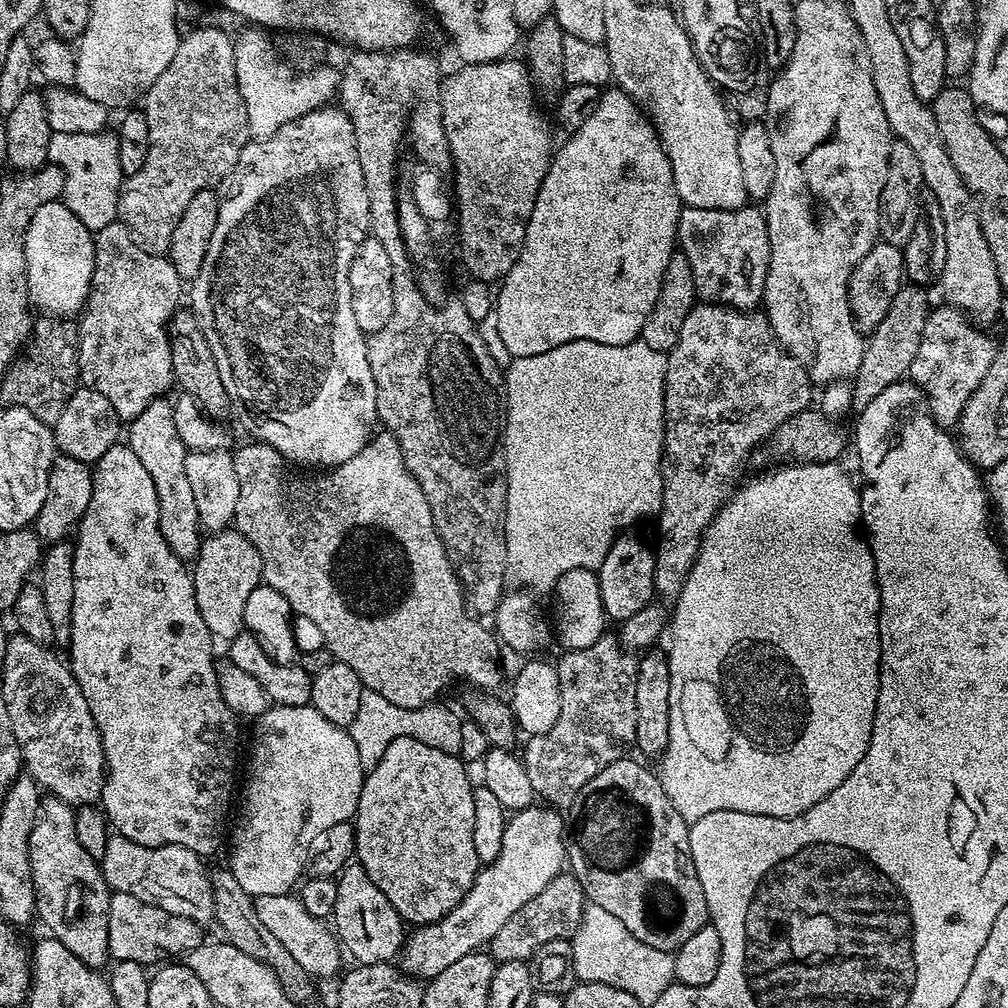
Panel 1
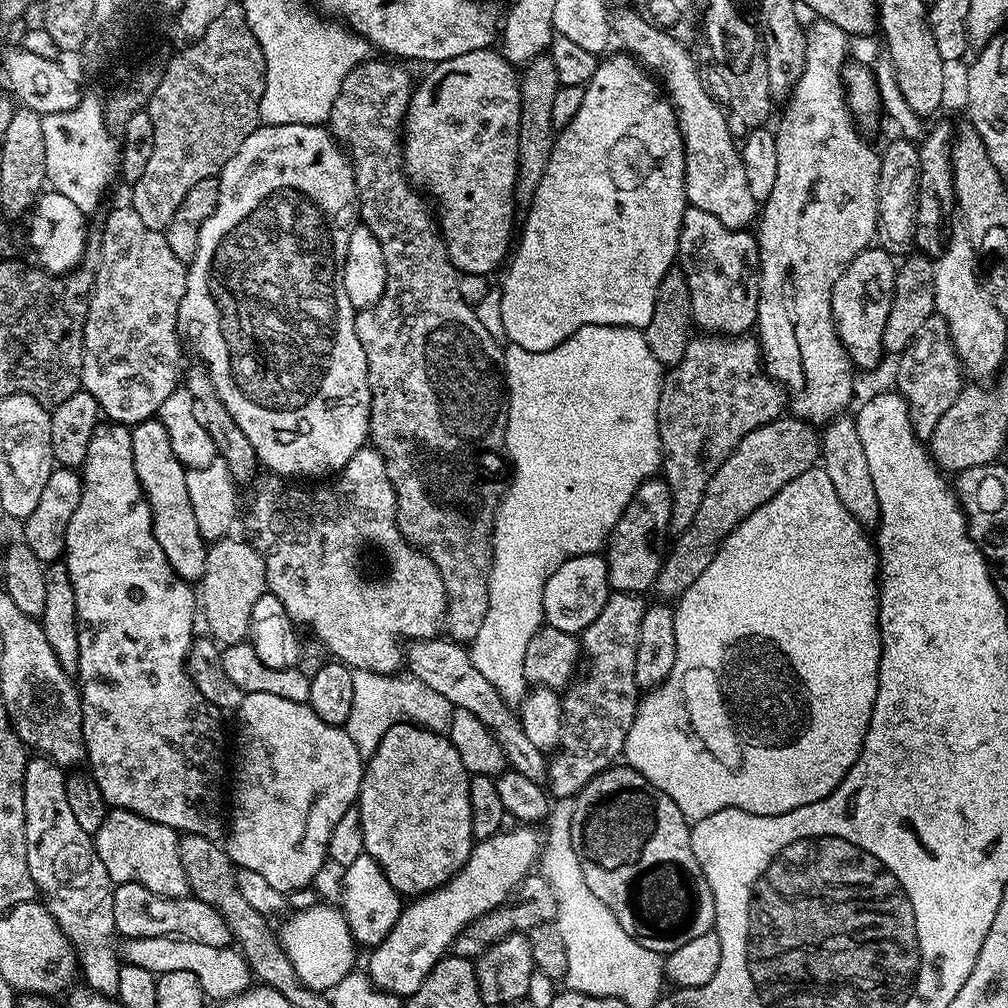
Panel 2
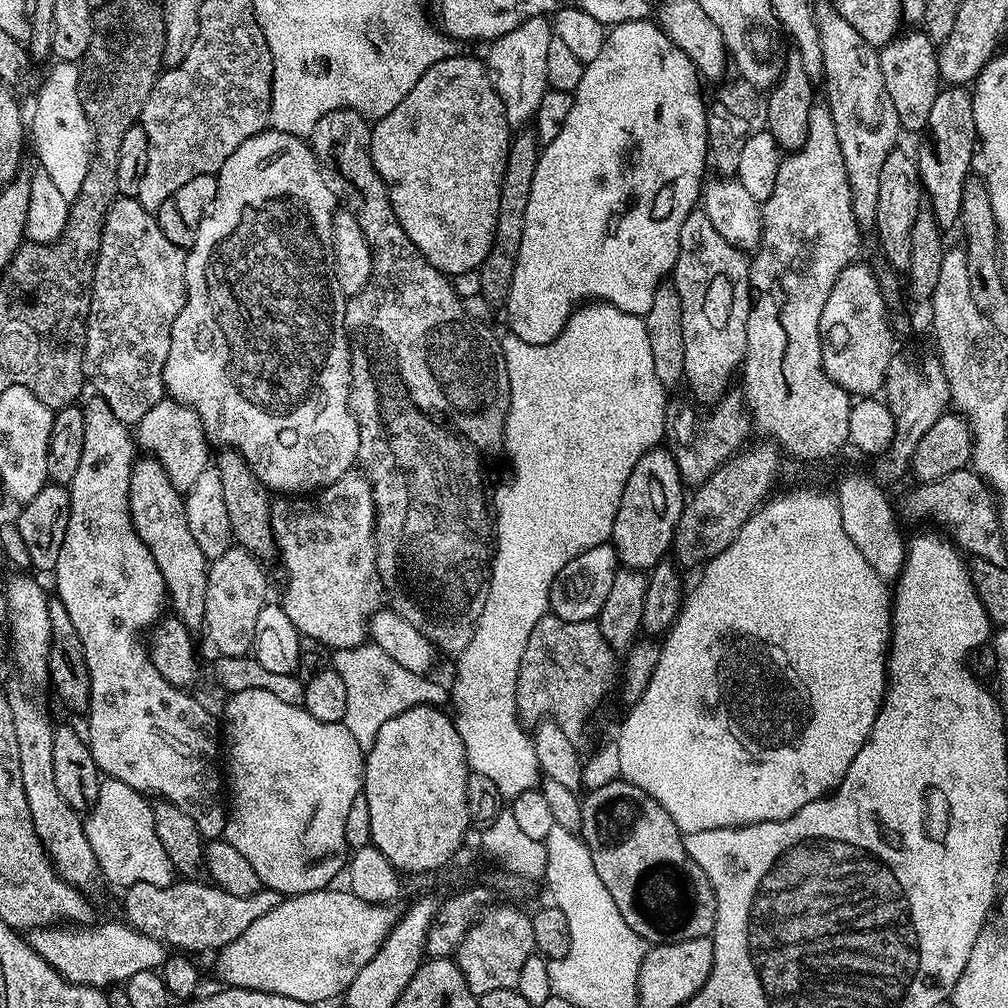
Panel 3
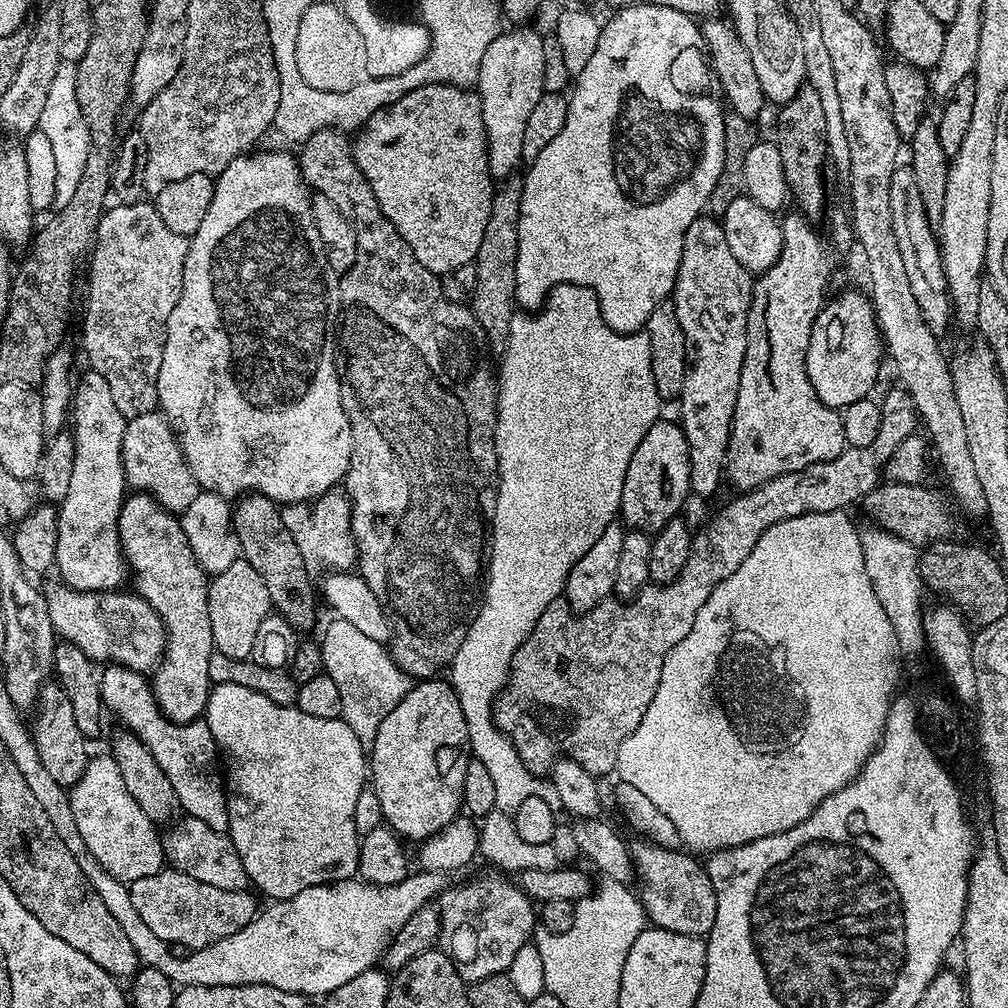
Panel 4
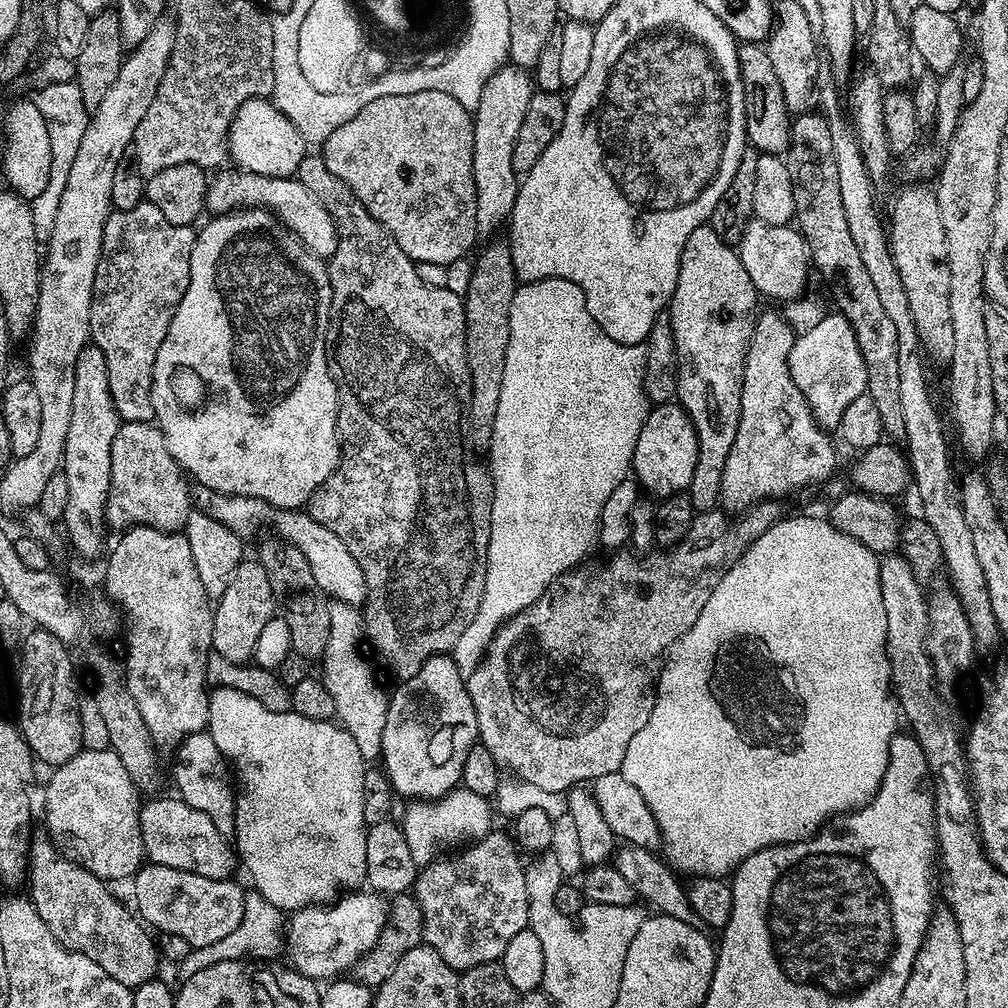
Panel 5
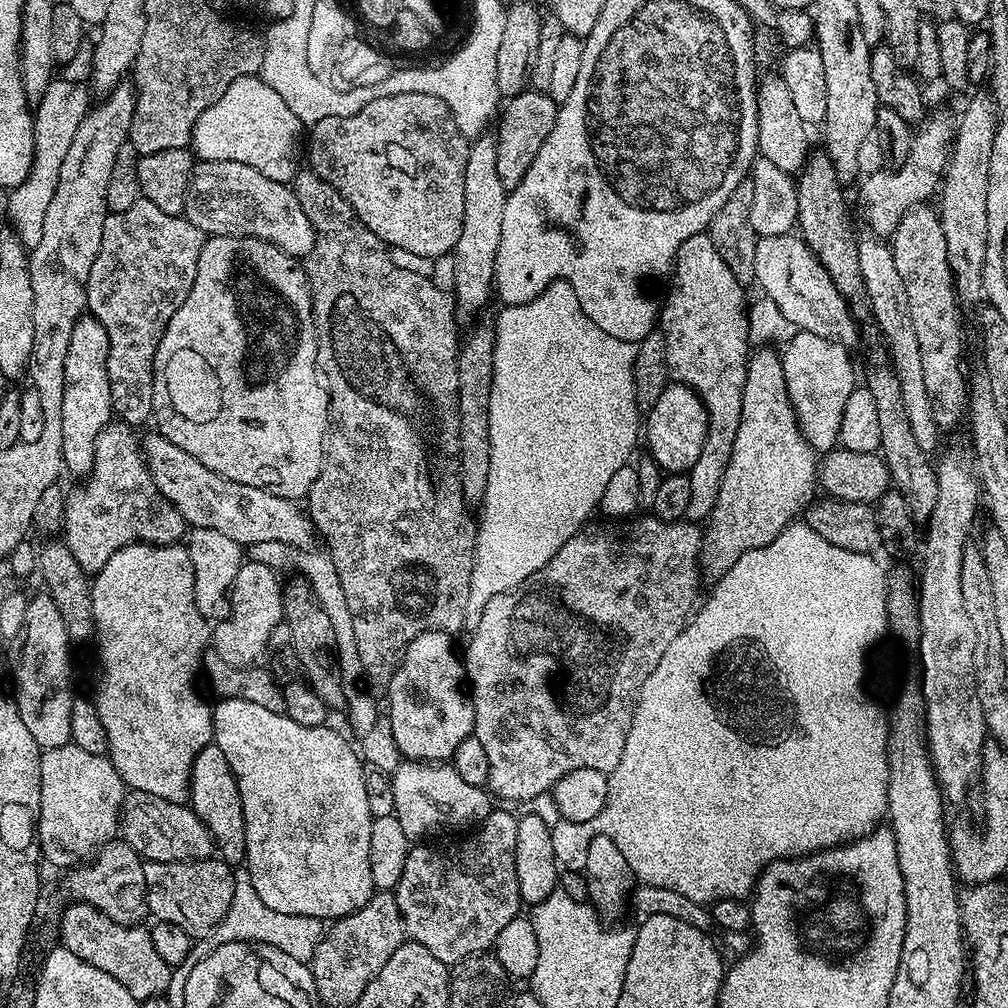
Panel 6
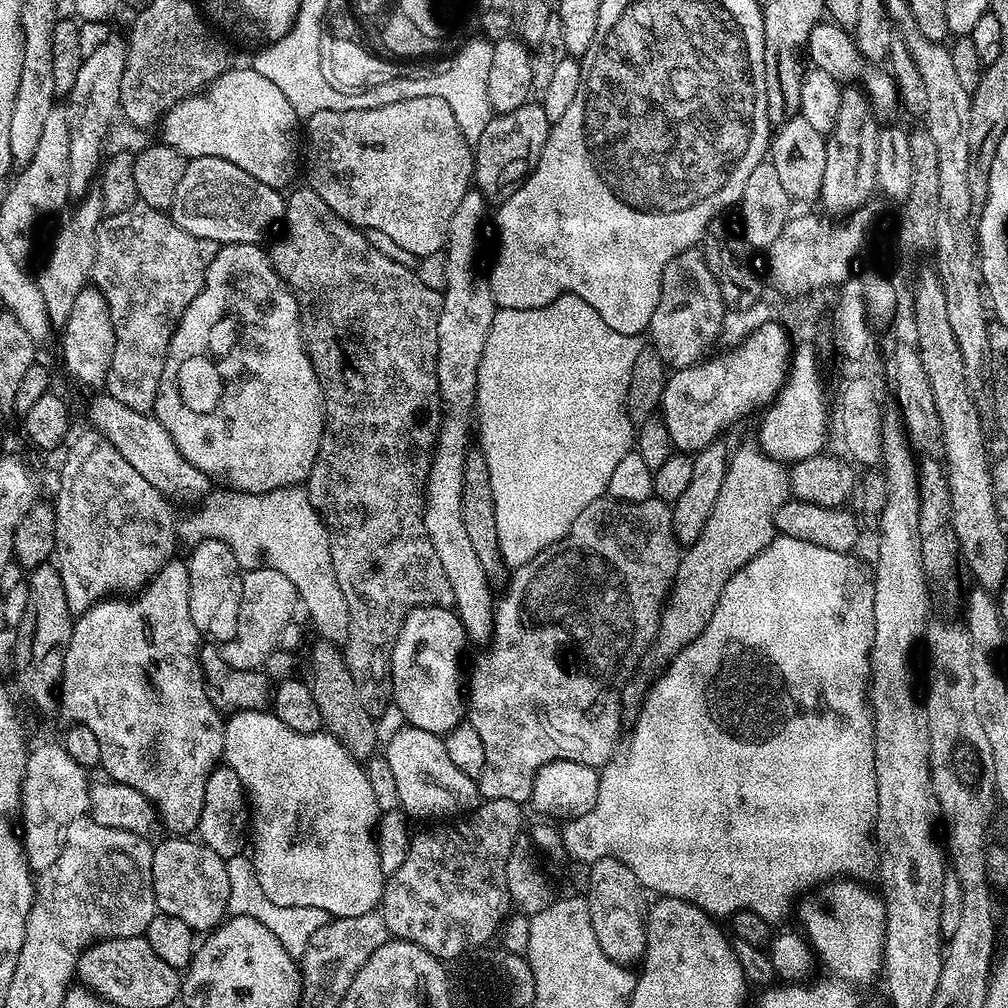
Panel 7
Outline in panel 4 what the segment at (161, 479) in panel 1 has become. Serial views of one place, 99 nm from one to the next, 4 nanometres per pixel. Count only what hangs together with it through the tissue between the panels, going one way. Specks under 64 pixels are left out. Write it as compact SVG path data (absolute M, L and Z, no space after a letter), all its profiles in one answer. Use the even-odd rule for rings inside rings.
M136 492L125 499L124 505L120 508L118 530L120 531L120 549L124 552L124 559L127 567L130 569L131 575L132 572L136 575L136 587L134 587L135 591L157 612L158 615L160 615L161 621L163 622L167 632L167 648L164 649L163 659L160 660L158 667L151 673L150 676L150 683L154 698L158 702L158 706L161 710L164 711L164 715L176 724L185 724L191 720L201 719L204 715L204 708L208 704L209 691L213 685L212 679L210 678L210 658L212 657L214 649L212 646L212 635L210 634L210 610L208 609L209 577L202 570L202 566L198 566L198 562L194 558L194 554L186 542L186 534L182 530L177 513L167 512L167 510L162 507L156 499L149 496L148 493Z

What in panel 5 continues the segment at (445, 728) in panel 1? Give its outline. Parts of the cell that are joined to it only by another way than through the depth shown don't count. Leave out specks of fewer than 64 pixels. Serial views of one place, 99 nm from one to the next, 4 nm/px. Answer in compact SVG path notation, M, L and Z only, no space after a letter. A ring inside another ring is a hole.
M329 603L330 632L328 645L322 657L324 673L322 679L326 690L334 697L335 719L354 738L365 762L380 760L382 730L386 730L386 710L389 693L376 681L366 657L360 653L362 648L362 616L355 607L348 604Z

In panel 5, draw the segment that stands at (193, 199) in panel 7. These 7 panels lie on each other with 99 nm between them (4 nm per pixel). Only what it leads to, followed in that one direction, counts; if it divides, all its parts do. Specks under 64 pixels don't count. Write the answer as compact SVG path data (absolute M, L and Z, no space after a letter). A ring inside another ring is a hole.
M224 166L209 179L206 208L212 214L224 214L237 206L267 208L285 228L289 228L313 254L327 262L336 249L336 227L326 214L326 208L298 179L266 177L258 173L245 172L237 166Z

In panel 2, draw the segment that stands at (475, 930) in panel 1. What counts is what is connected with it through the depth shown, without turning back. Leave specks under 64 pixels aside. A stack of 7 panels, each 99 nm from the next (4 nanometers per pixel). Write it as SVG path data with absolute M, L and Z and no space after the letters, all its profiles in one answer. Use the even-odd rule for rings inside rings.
M516 826L513 832L508 831L501 830L495 832L490 838L476 840L472 845L470 858L456 876L441 888L436 888L425 896L415 897L401 909L394 929L390 934L386 934L382 943L371 949L372 957L368 960L366 974L378 988L401 998L413 996L418 986L422 986L422 982L430 974L432 967L449 955L460 931L482 914L494 910L500 904L505 904L508 897L524 883L526 877L537 867L542 851L542 836L541 833L540 835L536 833L537 829L532 826Z

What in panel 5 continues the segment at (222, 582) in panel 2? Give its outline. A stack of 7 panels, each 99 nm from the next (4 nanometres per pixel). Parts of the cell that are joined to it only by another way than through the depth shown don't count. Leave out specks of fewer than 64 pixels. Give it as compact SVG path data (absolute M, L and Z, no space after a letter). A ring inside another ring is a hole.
M245 558L234 570L230 578L230 586L214 604L212 613L212 652L222 654L235 664L247 664L254 654L254 646L258 642L258 634L266 627L266 622L277 611L276 599L270 590L270 578L266 578L266 570L262 570L260 561Z

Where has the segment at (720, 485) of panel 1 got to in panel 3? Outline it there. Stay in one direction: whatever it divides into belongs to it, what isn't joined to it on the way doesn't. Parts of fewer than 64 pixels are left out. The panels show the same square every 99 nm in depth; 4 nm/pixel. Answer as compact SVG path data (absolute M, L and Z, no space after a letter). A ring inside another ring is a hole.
M739 391L725 392L712 406L709 412L704 412L701 416L692 408L684 408L666 424L666 440L678 466L678 474L692 490L706 482L706 478L710 478L714 470L721 468L731 456L741 451L745 447L744 439L747 438L748 432L753 431L748 405L744 403L744 397Z

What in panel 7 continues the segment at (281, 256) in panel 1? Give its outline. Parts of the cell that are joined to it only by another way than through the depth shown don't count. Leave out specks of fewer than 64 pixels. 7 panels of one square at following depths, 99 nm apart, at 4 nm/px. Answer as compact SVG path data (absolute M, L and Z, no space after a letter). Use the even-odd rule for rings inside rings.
M225 244L213 251L212 260L206 270L204 289L200 291L198 298L194 298L194 302L190 302L190 306L176 323L154 409L155 417L169 431L170 438L174 440L175 446L187 462L192 463L213 481L225 480L229 484L227 486L229 489L238 492L269 492L303 485L318 458L324 433L324 396L320 392L320 383L314 374L314 366L304 348L304 335L300 329L300 307L296 301L296 293L290 291L284 279L277 274L271 255L265 249L263 252L262 249L260 244Z

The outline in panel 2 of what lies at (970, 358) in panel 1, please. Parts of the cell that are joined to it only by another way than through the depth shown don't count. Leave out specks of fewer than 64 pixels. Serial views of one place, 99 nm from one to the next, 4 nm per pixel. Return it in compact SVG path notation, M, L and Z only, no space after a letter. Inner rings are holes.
M938 315L926 318L926 322L922 322L922 330L918 330L912 345L899 353L898 360L895 391L908 403L916 439L926 442L934 434L934 426L938 426L946 410L954 406L954 398L958 398L966 386L966 376L944 319Z

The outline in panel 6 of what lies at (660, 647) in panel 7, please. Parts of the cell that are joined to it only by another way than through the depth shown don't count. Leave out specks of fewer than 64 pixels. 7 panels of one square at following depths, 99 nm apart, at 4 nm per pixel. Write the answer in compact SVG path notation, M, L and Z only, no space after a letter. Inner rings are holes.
M772 346L757 347L748 358L746 386L742 394L742 422L738 422L738 438L734 438L734 450L730 454L730 466L726 466L726 475L722 478L722 490L718 490L718 502L714 502L714 510L708 517L706 527L702 532L704 544L700 547L700 567L703 575L707 579L709 576L709 581L715 582L730 570L730 566L734 566L734 562L738 562L738 558L742 558L742 554L746 554L750 550L758 550L762 546L774 542L774 538L778 538L778 534L782 534L782 530L793 523L803 513L804 509L813 503L814 497L817 495L815 492L818 492L818 453L815 448L810 446L810 442L806 442L806 438L798 426L796 411L786 390L786 374L782 370L780 352Z

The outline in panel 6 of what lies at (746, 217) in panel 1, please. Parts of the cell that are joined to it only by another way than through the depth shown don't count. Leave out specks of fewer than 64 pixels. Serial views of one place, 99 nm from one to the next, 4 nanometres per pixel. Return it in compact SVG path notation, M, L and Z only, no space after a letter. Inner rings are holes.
M707 231L686 238L678 246L671 280L668 297L662 300L658 328L666 342L669 377L694 390L708 411L702 454L698 454L698 462L686 473L690 478L687 519L704 522L711 516L714 502L718 502L718 490L722 490L722 478L726 466L730 466L734 438L738 438L738 422L742 422L742 394L750 355L749 305L744 302L745 285L722 260Z

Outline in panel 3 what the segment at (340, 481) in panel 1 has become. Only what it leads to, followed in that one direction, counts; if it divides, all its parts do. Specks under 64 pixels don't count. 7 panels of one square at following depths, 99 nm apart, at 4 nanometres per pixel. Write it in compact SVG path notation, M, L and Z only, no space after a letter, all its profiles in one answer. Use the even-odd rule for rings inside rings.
M353 470L342 474L342 478L338 478L338 482L328 485L327 488L319 489L315 494L292 494L287 498L273 499L270 526L276 539L278 560L284 563L282 603L286 610L286 618L290 618L290 622L294 622L294 626L300 631L301 636L318 638L318 642L322 642L330 650L353 648L365 643L366 637L369 635L369 620L382 608L382 601L385 599L384 587L380 581L378 562L376 561L376 507L374 506L372 484L368 481L368 477L364 475L363 471Z

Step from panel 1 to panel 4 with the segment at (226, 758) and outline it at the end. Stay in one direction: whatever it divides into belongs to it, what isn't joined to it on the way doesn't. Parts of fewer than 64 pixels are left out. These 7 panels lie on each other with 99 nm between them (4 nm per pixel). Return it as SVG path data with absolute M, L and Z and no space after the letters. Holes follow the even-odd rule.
M85 371L84 377L77 379L72 394L70 409L71 434L74 438L74 470L70 477L70 490L64 500L59 501L57 514L57 554L55 571L60 571L59 579L76 591L106 592L121 587L126 576L124 552L120 549L118 518L120 508L126 499L126 485L122 470L122 438L126 418L110 394L110 386L102 374ZM108 666L100 676L98 691L105 709L108 708L125 724L129 733L140 739L154 756L177 794L181 809L210 826L210 830L227 833L228 797L222 772L216 769L218 749L204 719L176 724L164 715L152 693L151 683L132 669Z

